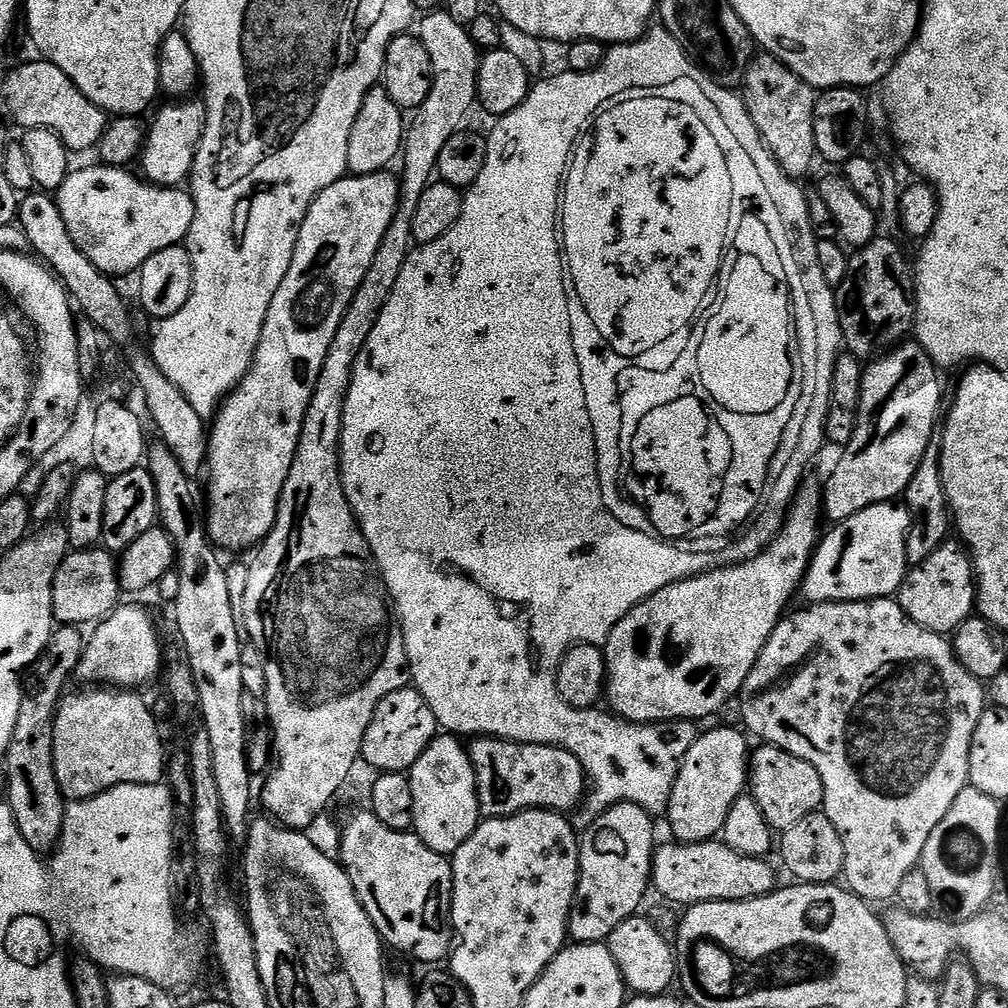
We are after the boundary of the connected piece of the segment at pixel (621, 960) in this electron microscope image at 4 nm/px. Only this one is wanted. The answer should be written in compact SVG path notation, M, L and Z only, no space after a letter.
M637 914L626 918L614 934L606 941L610 954L614 954L614 962L618 962L618 970L624 979L624 987L629 993L638 996L663 996L669 991L671 984L678 980L676 970L676 953L674 945L665 942L662 934L654 930L647 915Z

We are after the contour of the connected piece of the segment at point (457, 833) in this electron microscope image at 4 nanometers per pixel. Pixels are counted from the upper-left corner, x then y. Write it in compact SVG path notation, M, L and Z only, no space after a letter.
M437 735L407 773L410 790L414 793L412 828L418 839L430 846L430 850L449 858L455 856L466 838L470 838L482 823L472 758L469 749L459 743L463 744L455 735Z

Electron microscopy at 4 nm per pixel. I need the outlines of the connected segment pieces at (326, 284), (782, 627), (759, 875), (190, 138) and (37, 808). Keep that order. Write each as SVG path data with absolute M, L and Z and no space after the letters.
M385 170L365 176L348 174L343 180L334 182L334 186L326 186L326 190L314 198L300 227L290 270L286 270L282 286L278 286L278 294L274 294L274 302L268 307L268 317L262 326L252 365L248 367L243 382L216 409L207 433L206 535L217 549L225 553L255 549L264 543L274 526L280 495L298 450L302 422L322 362L326 362L330 342L334 342L334 334L338 334L338 326L358 286L362 286L362 278L366 278L366 270L370 270L370 262L374 262L374 254L378 254L378 246L382 246L382 238L400 205L400 181L390 173Z
M895 599L841 600L835 604L808 604L803 607L804 608L798 609L796 613L793 611L791 614L785 615L780 625L770 634L770 638L766 642L766 646L762 650L758 662L750 670L744 687L741 688L738 693L740 716L744 719L745 725L743 724L743 727L747 729L753 737L756 735L757 738L760 739L760 742L773 748L786 750L790 754L794 754L794 758L802 758L802 762L810 762L810 766L814 766L814 770L818 770L818 778L822 778L822 786L824 787L824 806L822 811L826 814L826 818L830 818L830 822L834 822L834 826L842 838L842 847L846 849L846 862L844 863L844 874L842 877L843 883L846 885L848 891L856 895L858 899L867 900L869 904L879 906L883 900L889 900L889 902L895 901L896 895L898 894L898 886L902 882L902 878L906 878L906 874L910 874L910 870L917 868L920 863L922 850L926 850L926 838L930 838L930 834L934 834L934 826L938 826L938 822L942 822L942 818L946 818L950 806L954 806L954 798L958 798L958 794L962 794L962 790L969 787L968 771L970 770L970 746L974 738L974 730L978 726L978 718L982 718L986 707L986 688L981 680L974 678L974 674L970 674L970 670L966 670L966 666L962 666L962 662L956 657L956 649L953 641L949 639L947 635L931 632L922 626L918 626L906 614L906 610L902 610L902 606Z
M719 839L698 842L697 844L682 844L679 842L661 843L652 853L650 869L650 884L665 896L667 903L672 906L691 906L705 904L715 900L753 900L759 896L767 896L777 887L776 872L767 864L768 860L758 856L744 856L736 852L730 845Z
M168 102L153 118L152 129L151 126L147 129L143 151L138 159L139 171L147 183L162 188L175 188L183 185L192 175L196 148L204 133L204 106L200 102L184 103L188 102Z
M60 626L42 650L24 680L22 706L18 706L18 722L8 753L2 757L4 780L8 783L6 803L16 819L16 830L38 854L48 854L60 843L66 801L58 786L54 770L54 726L56 709L66 695L64 687L76 675L76 667L84 653L86 636L79 627Z

